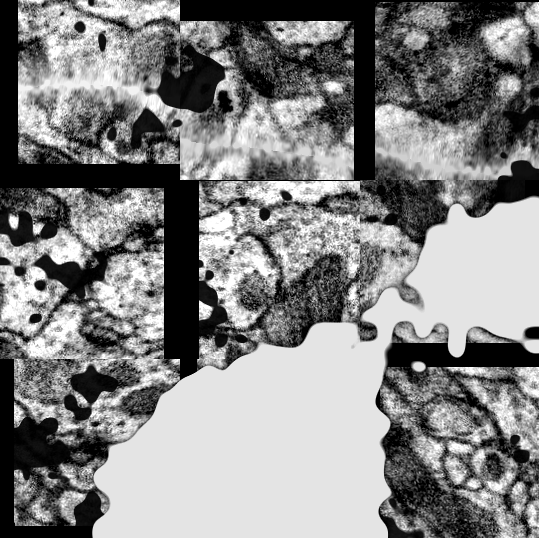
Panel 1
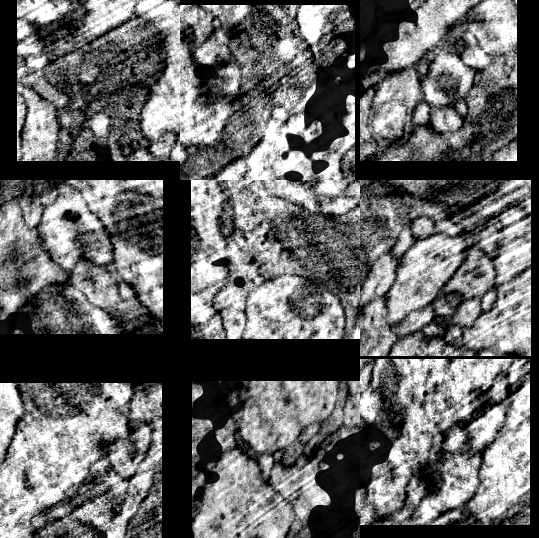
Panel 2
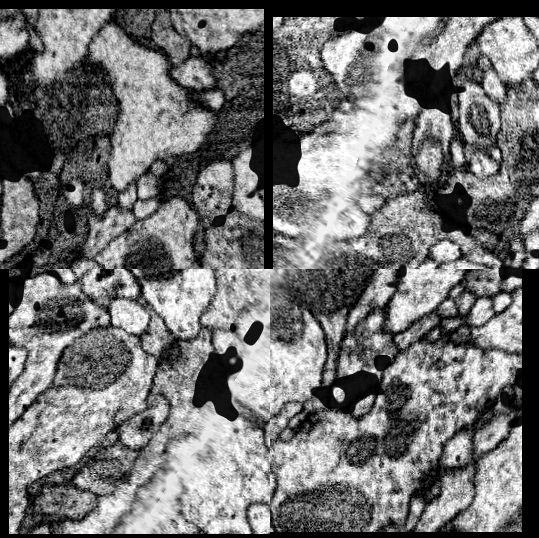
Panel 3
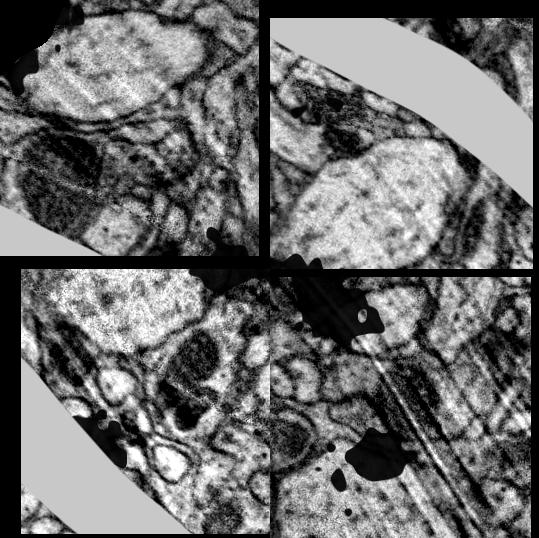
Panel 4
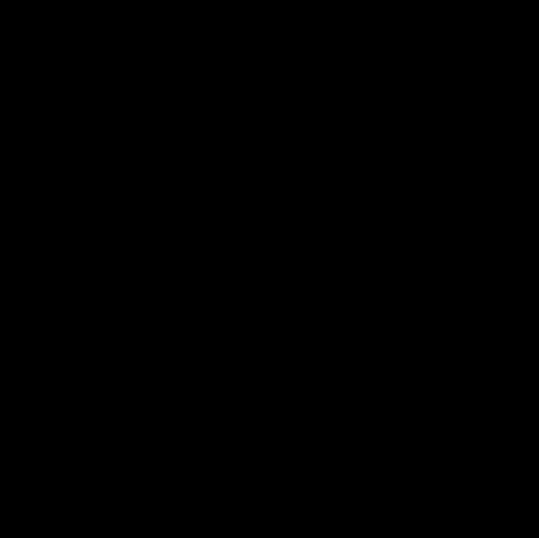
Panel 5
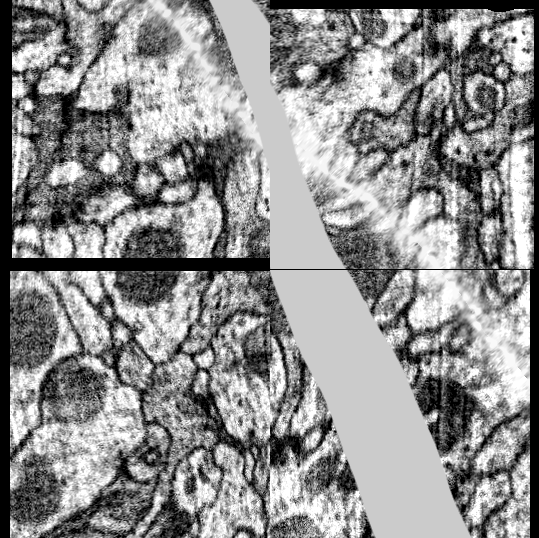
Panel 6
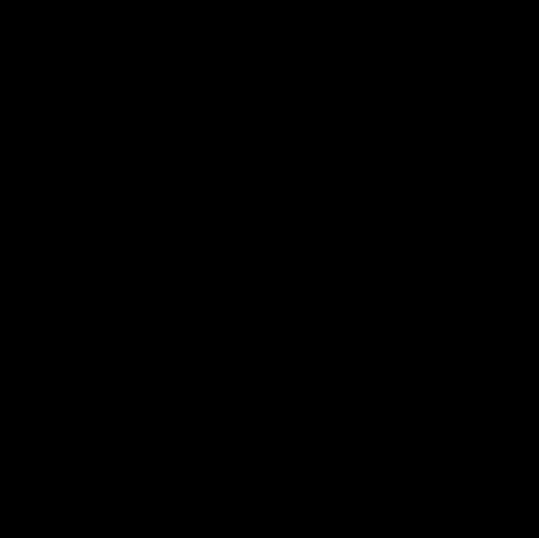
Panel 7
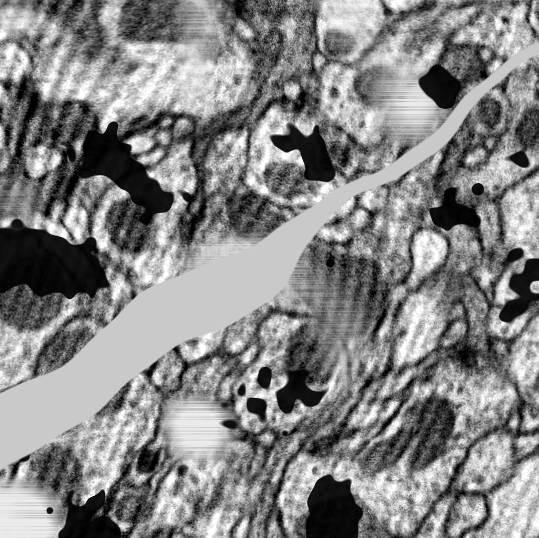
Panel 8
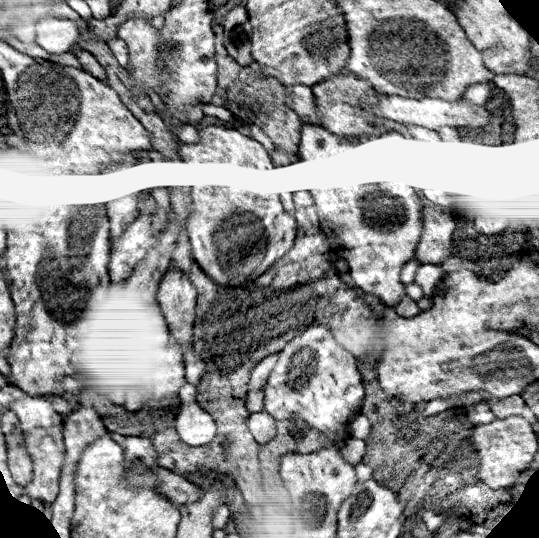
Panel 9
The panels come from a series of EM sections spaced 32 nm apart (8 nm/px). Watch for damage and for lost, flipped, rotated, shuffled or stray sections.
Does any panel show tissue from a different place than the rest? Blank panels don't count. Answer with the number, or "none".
4

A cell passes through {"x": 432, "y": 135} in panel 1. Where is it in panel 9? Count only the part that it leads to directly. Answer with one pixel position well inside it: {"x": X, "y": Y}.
{"x": 445, "y": 352}

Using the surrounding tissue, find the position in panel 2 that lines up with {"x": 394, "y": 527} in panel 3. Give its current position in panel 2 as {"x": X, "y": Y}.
{"x": 390, "y": 512}

